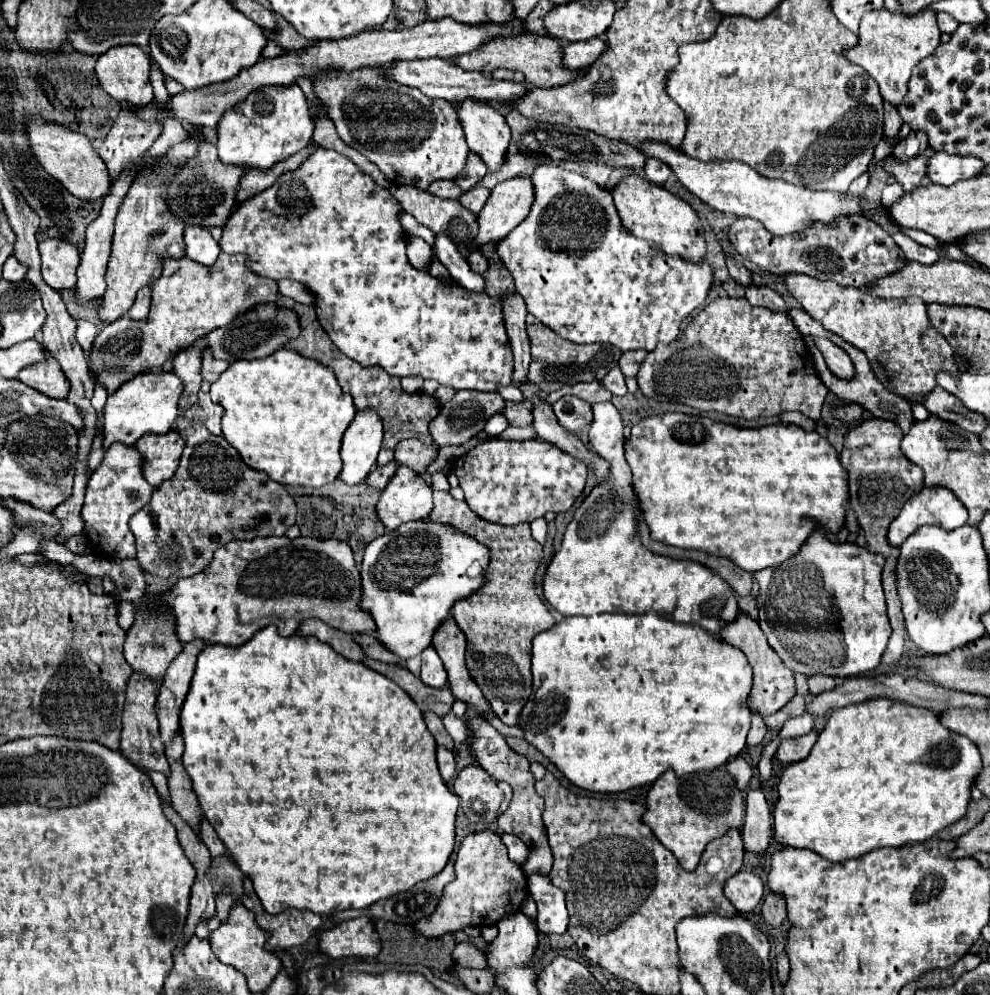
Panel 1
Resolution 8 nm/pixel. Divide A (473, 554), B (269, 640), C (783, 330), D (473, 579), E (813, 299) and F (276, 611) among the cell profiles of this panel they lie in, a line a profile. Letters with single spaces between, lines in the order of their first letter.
A D
B
C
E
F

